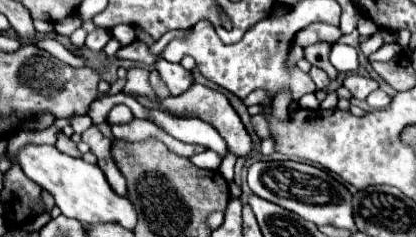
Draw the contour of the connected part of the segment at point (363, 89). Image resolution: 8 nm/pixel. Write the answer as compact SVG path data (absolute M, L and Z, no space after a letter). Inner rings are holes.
M349 75L349 77L345 77L343 85L353 93L355 99L367 99L367 95L379 87L379 83L375 79L361 77L361 75Z

